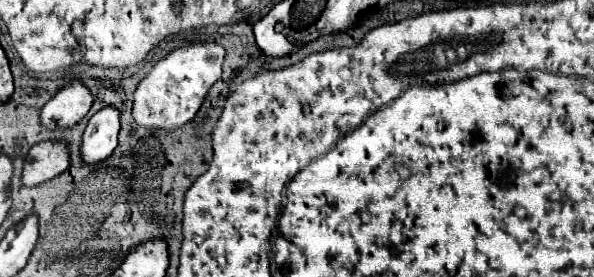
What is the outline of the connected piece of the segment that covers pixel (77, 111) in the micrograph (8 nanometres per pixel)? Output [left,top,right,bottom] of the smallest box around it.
[42,80,94,128]

